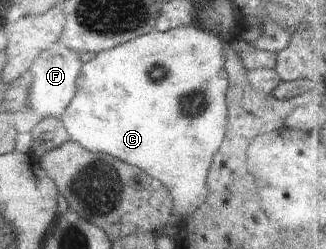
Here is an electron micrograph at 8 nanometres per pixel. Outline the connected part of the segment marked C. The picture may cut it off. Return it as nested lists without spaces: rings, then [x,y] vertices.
[[[189,24],[179,26],[179,29],[173,29],[173,31],[167,31],[167,33],[157,33],[155,31],[155,33],[143,35],[143,37],[136,37],[113,49],[98,53],[95,59],[83,64],[81,77],[77,79],[77,95],[61,114],[61,123],[69,131],[71,139],[87,151],[111,155],[111,157],[117,158],[122,162],[142,169],[145,173],[160,181],[169,190],[172,197],[172,202],[174,203],[173,213],[178,215],[181,220],[203,206],[206,199],[210,196],[211,191],[206,183],[206,175],[211,167],[214,155],[219,151],[226,135],[226,125],[228,123],[226,93],[229,87],[229,78],[224,68],[226,60],[224,53],[225,43],[227,42],[228,40],[216,33],[205,31],[205,27],[201,25]]]

